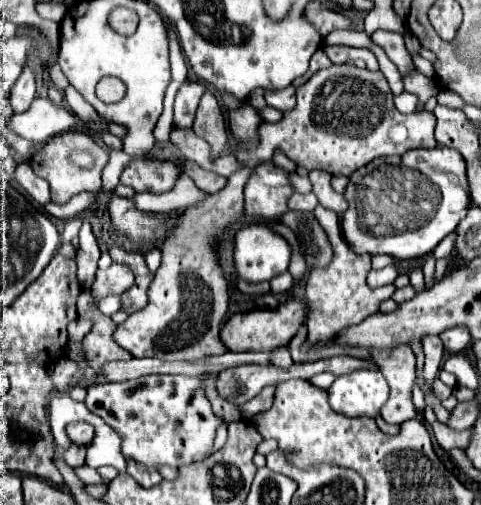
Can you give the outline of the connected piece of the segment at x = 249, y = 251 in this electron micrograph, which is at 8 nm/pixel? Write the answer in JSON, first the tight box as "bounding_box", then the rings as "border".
{"bounding_box":[234,223,292,283],"border":[[[262,223],[244,225],[244,227],[240,227],[236,231],[236,239],[234,239],[234,271],[244,281],[252,281],[252,283],[270,281],[272,277],[288,271],[290,257],[292,257],[290,243],[284,237],[280,237],[278,233],[274,233],[272,229],[268,229],[266,225],[262,225]]]}

